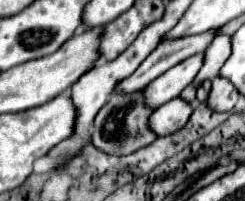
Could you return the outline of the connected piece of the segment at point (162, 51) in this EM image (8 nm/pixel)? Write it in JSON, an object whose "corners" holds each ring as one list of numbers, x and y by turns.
{"corners":[[208,30,204,34,196,34,192,38,178,38,170,42,160,42,158,48,136,68,134,74,124,78,116,88,114,94,134,94,146,84,150,84,154,78,170,70,172,66,184,62,186,58,206,52,206,48,216,38,218,30]]}

